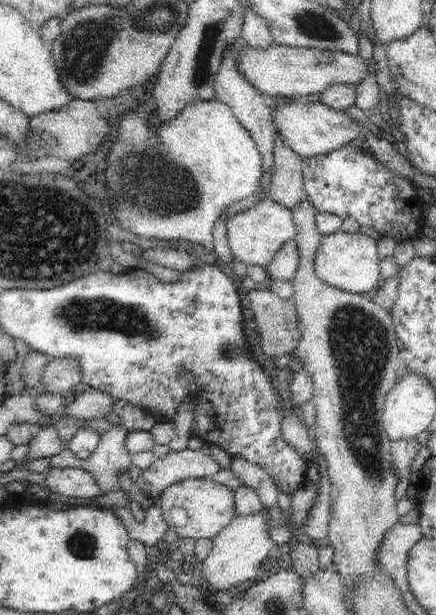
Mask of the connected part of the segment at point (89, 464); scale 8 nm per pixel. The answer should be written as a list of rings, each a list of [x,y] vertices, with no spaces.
[[[110,425],[89,459],[79,459],[67,448],[52,456],[50,466],[79,468],[86,471],[100,489],[101,495],[121,491],[121,477],[131,469],[131,454],[125,447],[127,430],[124,426]]]

